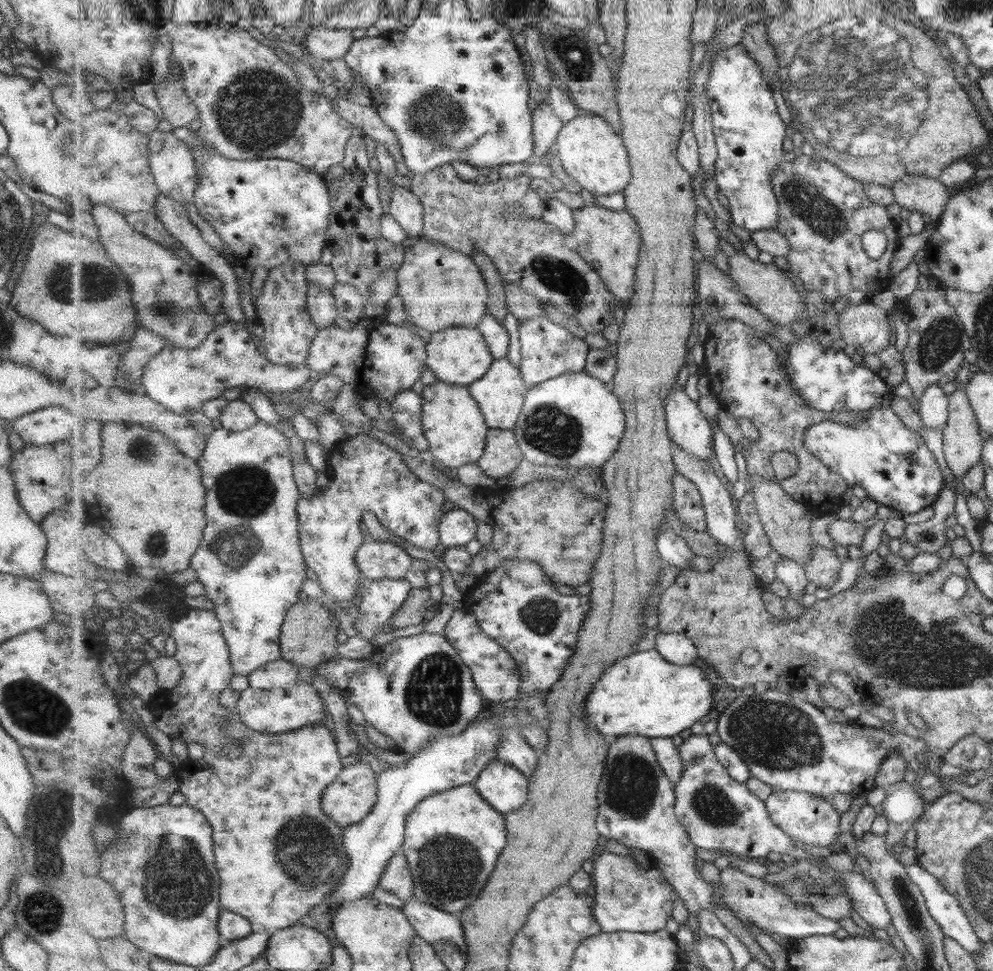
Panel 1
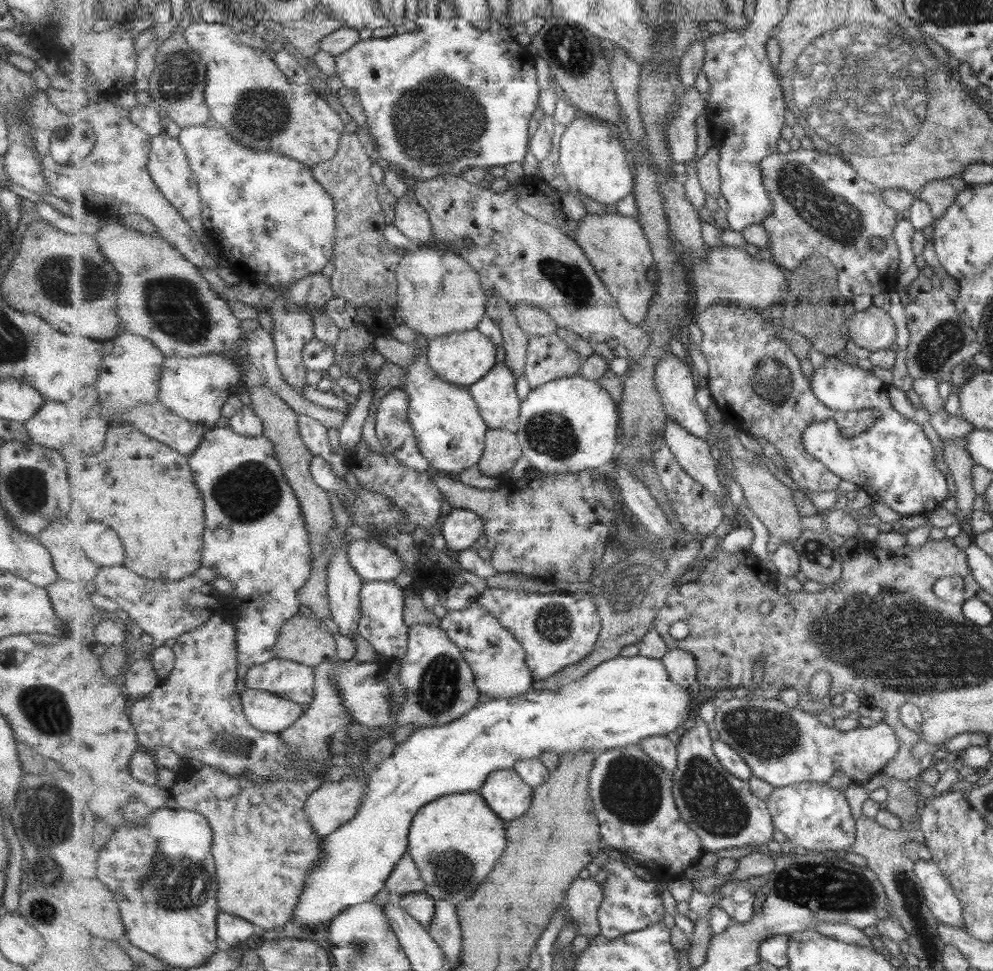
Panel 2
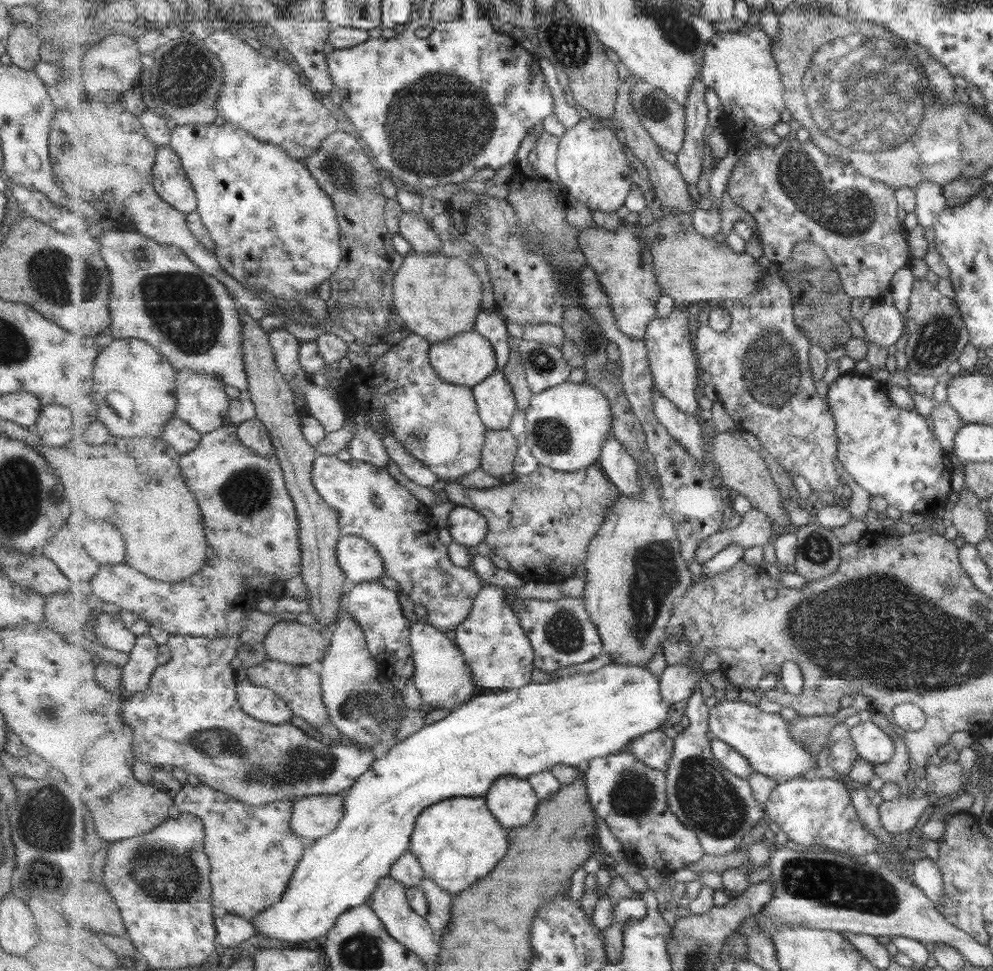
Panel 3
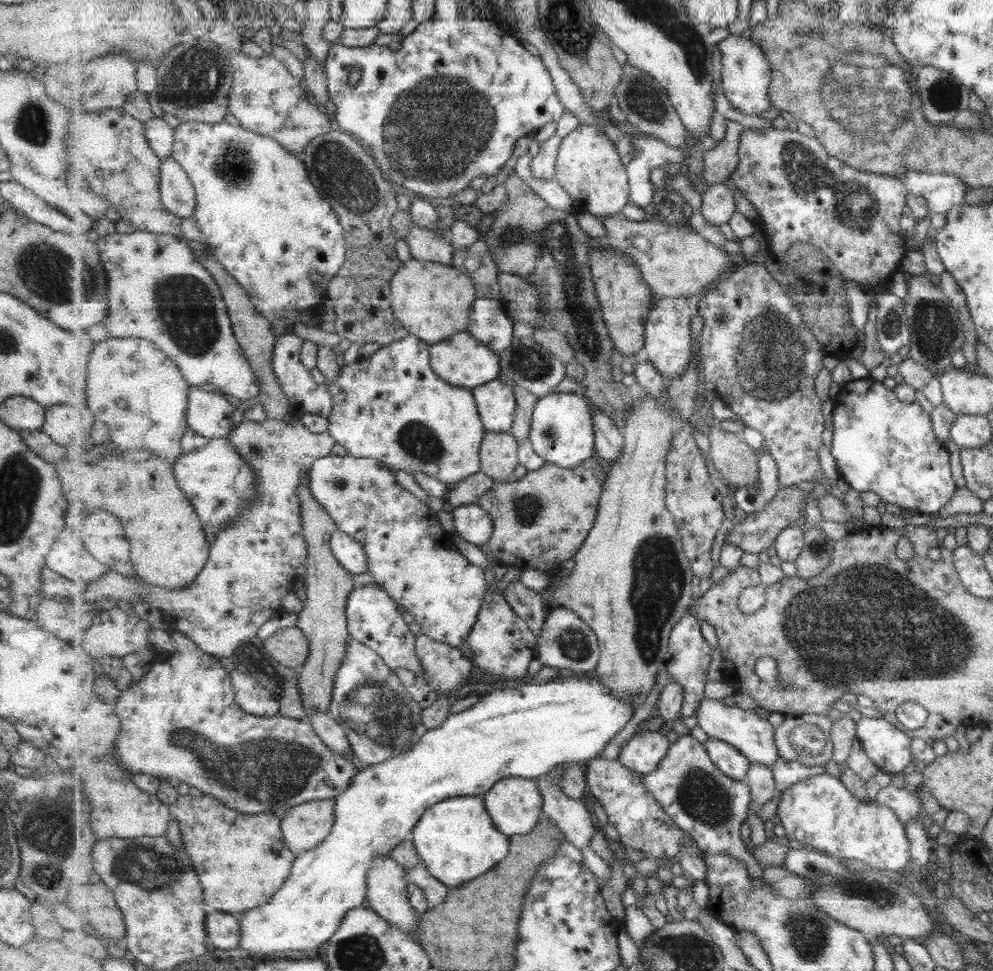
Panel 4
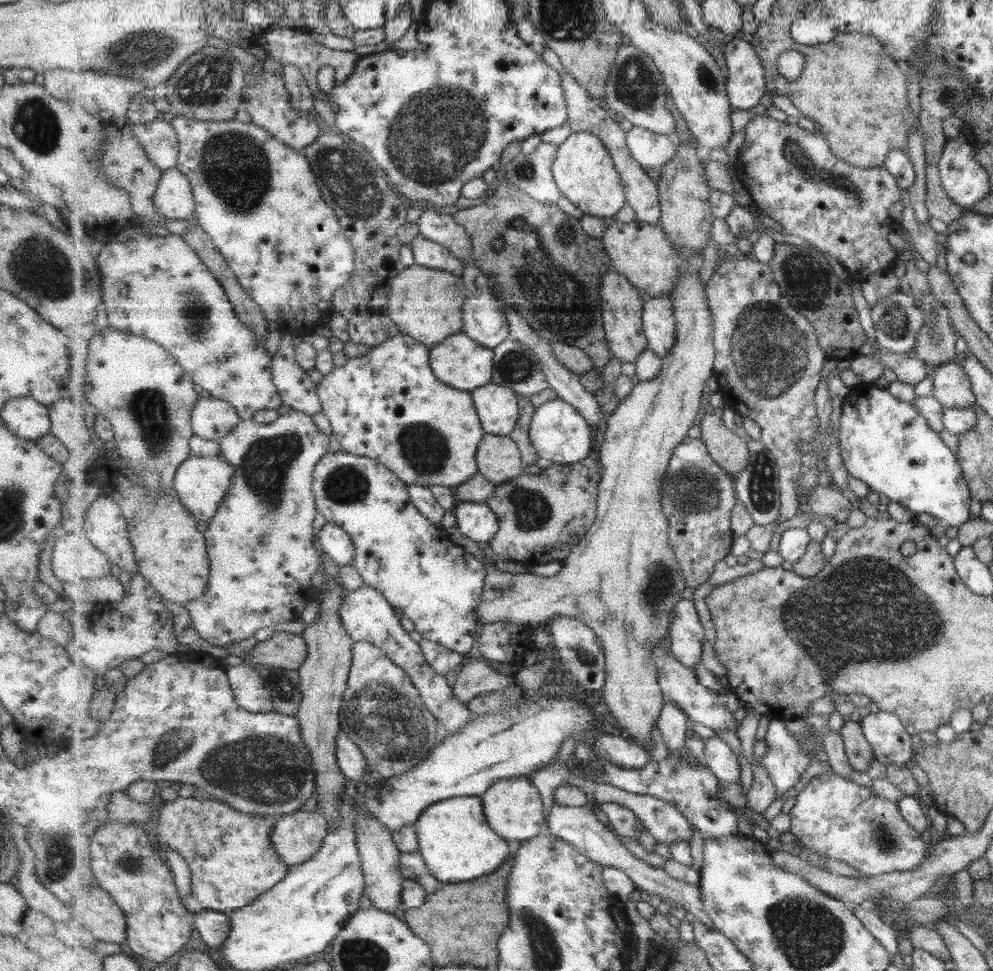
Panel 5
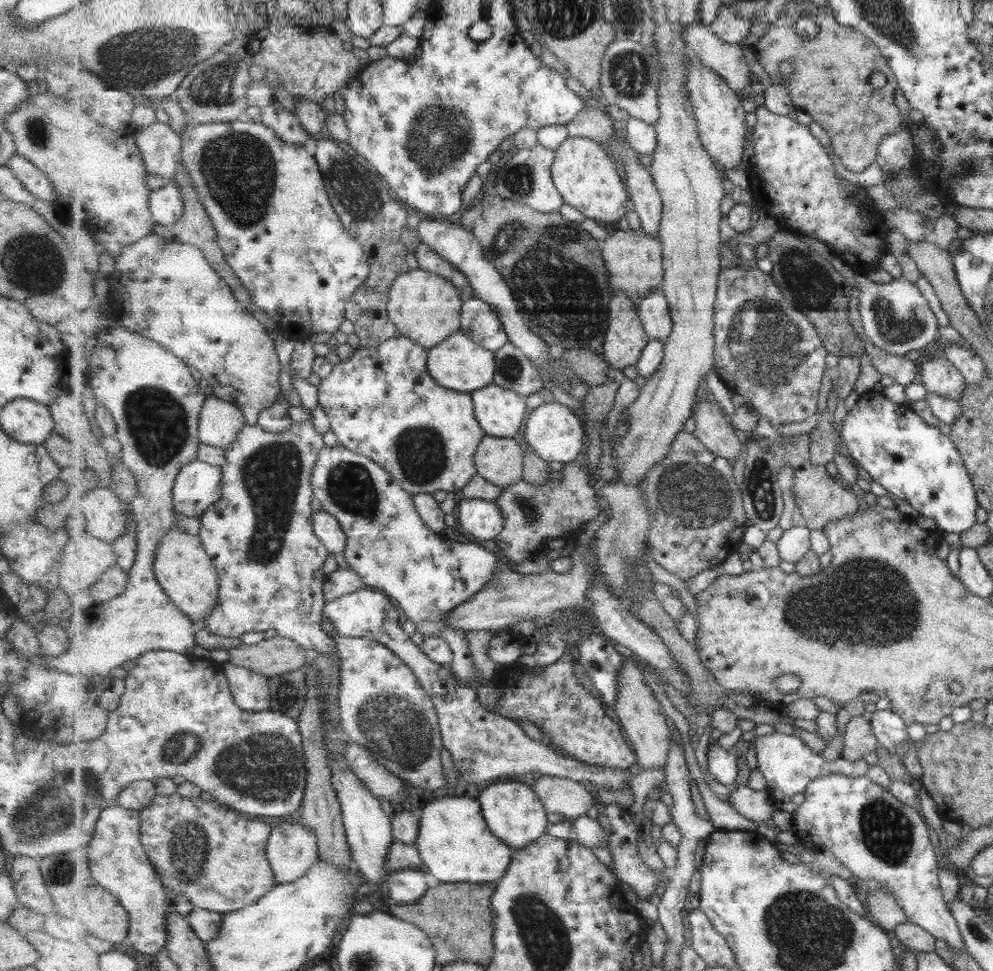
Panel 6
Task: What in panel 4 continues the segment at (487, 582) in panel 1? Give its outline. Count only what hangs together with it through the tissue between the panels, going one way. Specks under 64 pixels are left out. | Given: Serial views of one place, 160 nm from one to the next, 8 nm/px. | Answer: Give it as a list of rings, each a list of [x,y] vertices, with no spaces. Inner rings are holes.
[[[557,607],[545,617],[538,636],[536,652],[544,665],[558,669],[569,668],[578,675],[597,668],[601,646],[596,632],[574,610]]]

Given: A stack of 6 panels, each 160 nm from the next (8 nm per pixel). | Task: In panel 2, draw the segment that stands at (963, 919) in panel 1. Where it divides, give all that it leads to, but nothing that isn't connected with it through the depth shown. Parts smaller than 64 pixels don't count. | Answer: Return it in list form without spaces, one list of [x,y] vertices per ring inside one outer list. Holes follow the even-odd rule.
[[[929,860],[914,862],[914,874],[922,886],[929,912],[941,924],[962,928],[960,901],[951,892],[950,885],[941,871]]]

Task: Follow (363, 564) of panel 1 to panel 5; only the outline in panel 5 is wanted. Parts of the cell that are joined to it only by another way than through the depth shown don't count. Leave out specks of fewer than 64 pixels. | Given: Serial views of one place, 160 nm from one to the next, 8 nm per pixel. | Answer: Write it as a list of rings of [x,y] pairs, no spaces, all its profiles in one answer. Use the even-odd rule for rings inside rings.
[[[327,521],[317,533],[317,538],[327,557],[340,566],[353,564],[356,555],[355,544],[343,527]]]

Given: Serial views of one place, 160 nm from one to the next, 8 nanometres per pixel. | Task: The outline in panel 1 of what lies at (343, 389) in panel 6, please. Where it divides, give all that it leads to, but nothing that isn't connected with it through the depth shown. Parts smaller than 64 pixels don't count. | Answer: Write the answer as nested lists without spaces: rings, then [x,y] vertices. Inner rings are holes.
[[[438,380],[435,384],[424,385],[421,398],[424,433],[430,444],[429,451],[440,467],[453,472],[466,464],[476,463],[484,455],[490,426],[468,387]]]

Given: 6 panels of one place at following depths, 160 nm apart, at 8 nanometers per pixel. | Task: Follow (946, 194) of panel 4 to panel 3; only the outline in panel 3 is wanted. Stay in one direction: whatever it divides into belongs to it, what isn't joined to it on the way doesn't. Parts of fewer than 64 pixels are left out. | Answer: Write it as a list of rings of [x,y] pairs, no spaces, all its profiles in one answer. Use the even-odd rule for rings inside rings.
[[[923,180],[914,189],[916,201],[912,212],[916,216],[917,225],[927,229],[932,226],[939,212],[947,208],[942,188],[939,184]]]

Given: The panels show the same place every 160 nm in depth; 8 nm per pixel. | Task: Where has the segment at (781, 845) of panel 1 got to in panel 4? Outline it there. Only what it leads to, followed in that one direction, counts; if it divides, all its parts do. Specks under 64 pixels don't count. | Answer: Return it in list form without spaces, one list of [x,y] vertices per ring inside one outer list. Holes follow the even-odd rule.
[[[690,607],[670,634],[669,656],[665,662],[670,678],[677,681],[684,688],[682,714],[685,717],[691,716],[693,718],[698,713],[705,696],[709,664],[711,664],[711,646],[703,638],[701,622],[696,614],[692,612],[692,607]],[[689,734],[681,735],[671,744],[657,771],[643,775],[643,784],[663,811],[703,852],[730,854],[743,861],[751,879],[764,877],[764,868],[757,862],[755,852],[745,847],[745,842],[741,840],[741,826],[743,822],[748,822],[749,808],[754,804],[751,789],[747,783],[723,774],[711,760],[703,743]]]

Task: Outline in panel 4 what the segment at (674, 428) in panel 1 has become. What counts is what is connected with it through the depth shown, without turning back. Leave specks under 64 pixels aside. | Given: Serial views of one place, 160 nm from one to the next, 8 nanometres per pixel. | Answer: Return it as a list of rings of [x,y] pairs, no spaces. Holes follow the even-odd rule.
[[[704,295],[695,297],[657,299],[648,317],[646,325],[646,353],[658,371],[670,381],[686,372],[692,361],[693,338],[691,338],[691,320],[699,313],[698,305]]]

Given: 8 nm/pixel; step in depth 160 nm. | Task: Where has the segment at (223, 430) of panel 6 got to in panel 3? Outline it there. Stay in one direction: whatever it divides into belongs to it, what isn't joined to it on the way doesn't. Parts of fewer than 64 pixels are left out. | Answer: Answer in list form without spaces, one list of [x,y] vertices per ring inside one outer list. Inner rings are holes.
[[[178,369],[177,383],[177,406],[176,416],[188,422],[201,434],[207,434],[221,429],[226,424],[230,413],[230,400],[225,394],[226,382],[215,375],[195,372],[189,369]]]

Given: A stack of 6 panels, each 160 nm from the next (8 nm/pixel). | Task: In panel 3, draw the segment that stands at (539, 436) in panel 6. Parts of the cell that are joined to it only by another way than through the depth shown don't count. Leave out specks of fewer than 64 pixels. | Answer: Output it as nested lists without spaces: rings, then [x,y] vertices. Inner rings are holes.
[[[565,381],[562,385],[534,394],[526,414],[526,445],[543,466],[563,472],[585,470],[598,464],[602,457],[604,444],[614,430],[612,422],[614,416],[611,414],[610,402],[603,396],[602,391],[589,383]]]

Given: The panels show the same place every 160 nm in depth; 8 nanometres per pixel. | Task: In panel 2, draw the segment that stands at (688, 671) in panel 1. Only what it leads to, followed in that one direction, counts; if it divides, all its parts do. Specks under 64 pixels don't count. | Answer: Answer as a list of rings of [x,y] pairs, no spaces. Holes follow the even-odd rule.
[[[637,654],[632,657],[619,656],[616,659],[606,660],[593,670],[590,670],[578,681],[570,682],[562,686],[559,690],[537,690],[533,688],[529,692],[514,696],[513,698],[491,698],[491,701],[479,703],[478,706],[472,708],[470,712],[464,714],[463,720],[458,718],[443,726],[418,728],[412,735],[409,735],[404,743],[399,744],[396,748],[396,752],[391,757],[381,761],[379,767],[369,773],[366,798],[365,801],[363,801],[363,805],[359,807],[359,813],[353,818],[353,821],[339,827],[334,833],[323,837],[322,849],[324,850],[324,856],[320,858],[321,862],[317,864],[317,868],[309,873],[305,891],[302,894],[302,898],[300,898],[299,906],[296,908],[292,920],[303,924],[303,926],[305,926],[305,924],[311,924],[311,926],[317,926],[317,924],[329,925],[329,922],[337,917],[338,914],[341,914],[347,907],[373,900],[383,888],[386,888],[387,880],[391,877],[391,874],[394,874],[394,870],[401,860],[401,857],[408,852],[408,836],[418,811],[422,809],[423,806],[438,800],[438,798],[450,794],[479,792],[479,790],[483,788],[483,784],[487,782],[487,778],[497,772],[497,770],[515,771],[517,761],[533,760],[533,758],[539,760],[545,750],[555,750],[555,754],[562,757],[565,756],[565,754],[577,754],[577,750],[581,750],[581,748],[583,748],[583,750],[587,750],[587,748],[593,748],[593,750],[613,750],[613,748],[623,748],[623,746],[629,746],[630,744],[639,745],[645,738],[655,737],[657,735],[663,736],[669,734],[669,732],[675,732],[679,726],[683,726],[689,716],[691,716],[691,692],[689,692],[689,689],[686,686],[676,683],[675,680],[669,676],[668,670],[661,659],[649,658],[648,656]]]

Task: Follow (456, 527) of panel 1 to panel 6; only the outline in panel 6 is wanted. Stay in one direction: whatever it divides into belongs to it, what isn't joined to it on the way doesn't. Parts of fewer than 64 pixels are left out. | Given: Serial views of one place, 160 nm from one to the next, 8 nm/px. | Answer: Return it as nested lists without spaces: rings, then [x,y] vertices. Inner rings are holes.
[[[464,498],[458,506],[458,521],[472,538],[495,541],[504,529],[506,518],[494,501]]]

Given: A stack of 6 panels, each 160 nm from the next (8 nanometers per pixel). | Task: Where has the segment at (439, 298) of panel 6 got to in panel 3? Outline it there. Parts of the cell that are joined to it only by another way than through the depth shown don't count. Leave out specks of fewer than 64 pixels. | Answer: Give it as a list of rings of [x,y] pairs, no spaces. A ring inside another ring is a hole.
[[[411,250],[395,276],[393,298],[398,313],[407,322],[407,328],[431,344],[474,330],[482,309],[483,288],[479,276],[465,260],[447,256],[443,252],[429,254]]]

